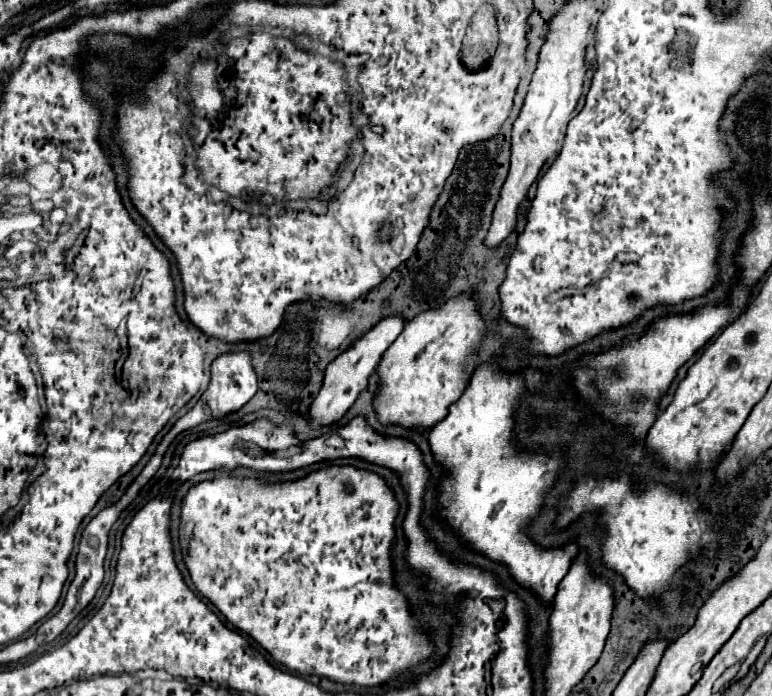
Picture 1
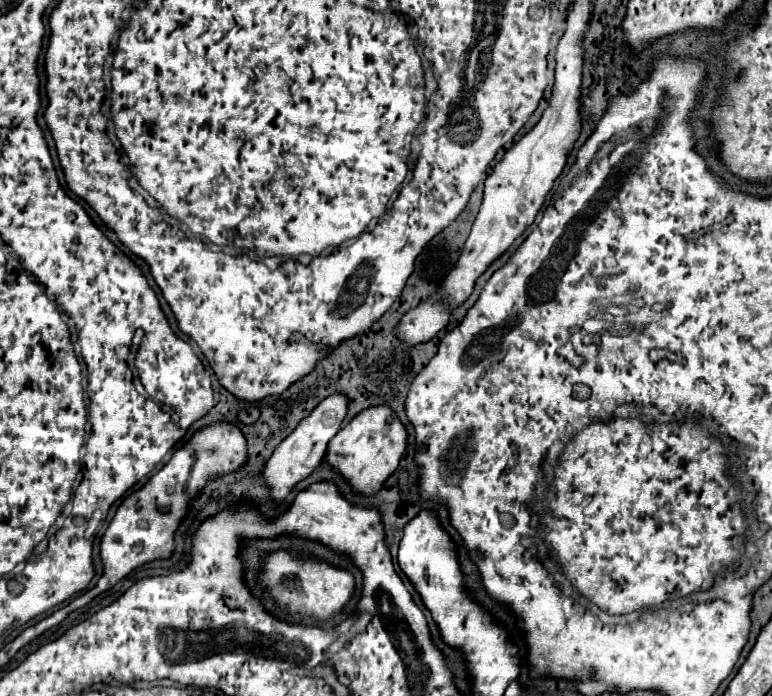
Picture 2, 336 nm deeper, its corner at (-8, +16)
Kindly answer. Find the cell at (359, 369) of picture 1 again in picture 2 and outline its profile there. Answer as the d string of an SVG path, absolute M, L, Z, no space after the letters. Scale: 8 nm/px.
M334 392L326 396L298 426L296 430L280 442L280 446L274 450L270 460L266 462L264 476L272 488L274 500L284 500L292 486L296 486L300 480L304 480L324 458L328 450L328 442L336 436L336 432L342 426L342 420L348 412L348 396L344 392Z

